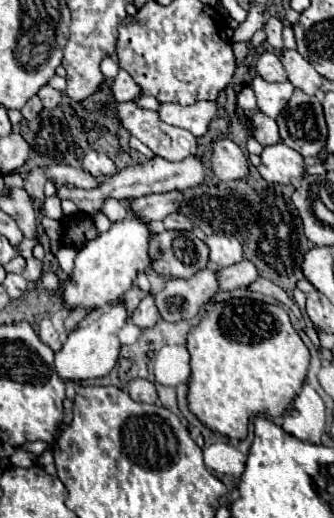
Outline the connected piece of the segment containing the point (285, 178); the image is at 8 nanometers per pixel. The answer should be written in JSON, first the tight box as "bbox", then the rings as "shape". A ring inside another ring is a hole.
{"bbox":[258,143,306,185],"shape":[[[284,143],[264,147],[260,157],[262,157],[262,163],[260,163],[258,171],[268,183],[290,185],[292,179],[302,177],[306,171],[304,157],[298,155],[298,151],[290,149]]]}

